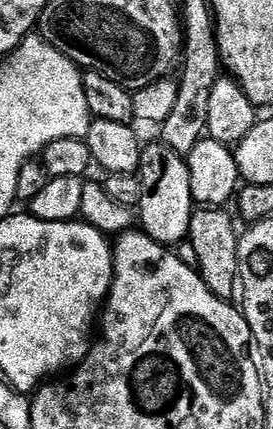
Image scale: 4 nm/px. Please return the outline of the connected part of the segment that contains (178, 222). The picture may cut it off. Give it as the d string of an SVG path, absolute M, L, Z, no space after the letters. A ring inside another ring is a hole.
M156 142L141 153L141 203L139 205L139 228L155 242L177 246L189 234L195 201L191 194L191 174L186 157L175 153L162 142Z

